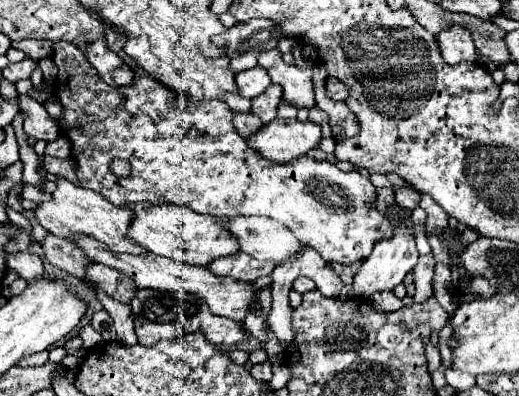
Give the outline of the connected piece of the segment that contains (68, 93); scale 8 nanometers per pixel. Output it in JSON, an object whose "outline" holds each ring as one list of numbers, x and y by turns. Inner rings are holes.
{"outline":[[55,42,53,44,53,54,51,54,53,62,57,64,57,82,55,82,55,96,59,100,59,104,63,106,63,112,59,116,59,128,61,128,61,134,69,138,71,142,71,152,73,152,73,158,77,162,77,168,75,168,75,174,79,178,79,184,87,190,93,190,97,194,101,194,103,198,107,198,111,204,115,206,127,206,127,202,151,202,151,204,163,204,163,202,171,202,171,204,179,204,179,206,189,206,191,210,195,210,197,214,209,214,209,216,217,216,217,218,233,218,233,216,253,216,253,214,259,214,259,216,269,216,277,222,281,222,283,226,287,226,295,238,307,246,311,246,313,250,317,250,323,260,327,262,339,262,339,264,353,264,353,262,361,262,365,260,375,242,379,238,389,238,391,232,393,232,393,224,389,222,389,218,385,218,381,212,377,212,375,208,375,186,369,182,369,178,365,178,363,174,359,174,357,170,351,170,351,172,341,172,335,164,329,164,329,162,321,162,321,160,315,160,315,158,309,158,309,156,299,156,299,158,293,158,293,162,283,162,283,164,277,164,277,162,269,162,265,158,261,158,257,154,257,150,253,150,245,138,241,138,233,126,233,112,229,110,229,106,225,102,201,102,201,104,195,104,195,110,183,110,181,108,181,102,177,100,177,96,173,94,173,90,161,86,161,82,157,82,155,78,151,78,149,74,145,74,145,70,135,62,135,82,131,86,125,86,125,88,117,88,113,90,111,86,105,86,105,82,101,82,101,78,97,78,97,72,85,62,85,56,75,48,75,46,69,46,69,42],[115,158,121,158,121,160,127,160,131,164,131,174,127,178,117,178,111,170,109,170,109,164,111,160]]}

